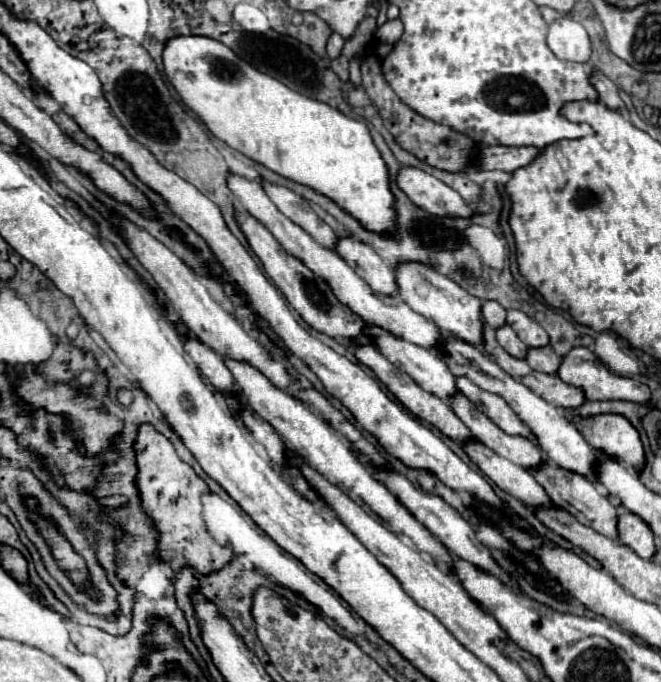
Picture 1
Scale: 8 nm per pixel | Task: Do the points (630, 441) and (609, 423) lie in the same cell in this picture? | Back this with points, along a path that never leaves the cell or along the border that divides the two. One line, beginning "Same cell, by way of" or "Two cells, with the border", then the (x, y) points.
Same cell, by way of (618, 447)

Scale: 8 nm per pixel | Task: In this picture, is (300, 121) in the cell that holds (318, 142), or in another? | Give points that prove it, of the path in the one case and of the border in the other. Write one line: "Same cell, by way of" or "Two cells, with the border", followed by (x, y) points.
Same cell, by way of (313, 129)

